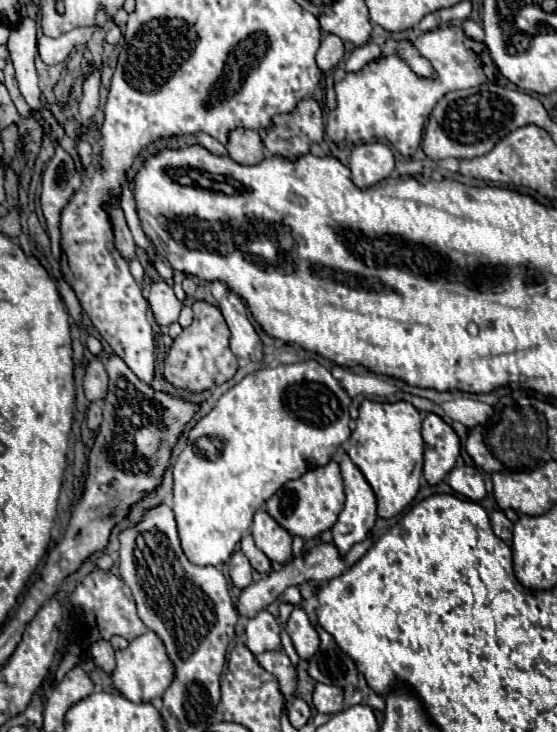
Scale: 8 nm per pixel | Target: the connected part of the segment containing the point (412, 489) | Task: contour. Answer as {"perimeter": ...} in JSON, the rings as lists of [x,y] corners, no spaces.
{"perimeter":[[[363,400],[359,404],[359,416],[347,444],[347,454],[371,484],[377,496],[377,514],[381,518],[399,514],[419,492],[419,478],[423,470],[421,420],[419,410],[405,400]]]}

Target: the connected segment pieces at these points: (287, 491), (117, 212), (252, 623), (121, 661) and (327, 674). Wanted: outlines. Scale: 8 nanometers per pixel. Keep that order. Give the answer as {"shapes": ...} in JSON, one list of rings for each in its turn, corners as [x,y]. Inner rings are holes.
{"shapes":[[[[329,460],[325,466],[309,468],[301,478],[285,482],[269,500],[267,500],[267,512],[293,536],[301,538],[315,538],[321,532],[329,530],[335,524],[335,518],[339,516],[339,510],[343,510],[343,478],[339,472],[339,464],[335,460]]],[[[111,202],[111,206],[107,206],[107,210],[111,214],[111,222],[113,222],[113,230],[115,230],[115,242],[117,242],[119,252],[127,260],[133,260],[135,258],[135,242],[133,242],[129,228],[127,228],[127,222],[125,222],[125,216],[123,216],[119,202]]],[[[261,610],[245,624],[245,636],[247,636],[245,646],[253,654],[261,654],[265,650],[277,650],[281,646],[279,632],[281,632],[281,626],[275,620],[275,616],[271,616],[267,610]]],[[[145,632],[137,638],[133,638],[129,642],[127,648],[123,650],[115,650],[115,670],[109,674],[113,686],[131,702],[151,702],[155,696],[163,696],[163,690],[167,690],[167,686],[171,684],[171,662],[167,662],[167,652],[163,650],[163,642],[159,640],[159,636],[155,632]]],[[[315,624],[315,628],[321,638],[321,648],[307,662],[309,676],[315,682],[343,688],[347,706],[363,704],[373,710],[385,710],[385,700],[367,686],[365,678],[355,670],[355,664],[335,646],[335,640],[319,624]]]]}

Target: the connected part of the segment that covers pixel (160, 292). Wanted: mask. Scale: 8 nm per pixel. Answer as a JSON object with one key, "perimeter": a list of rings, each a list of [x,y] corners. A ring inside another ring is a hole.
{"perimeter":[[[163,280],[151,284],[147,302],[149,302],[149,306],[151,306],[153,314],[155,314],[157,324],[161,324],[161,326],[169,326],[171,322],[177,322],[179,312],[183,308],[183,304],[175,298],[173,288]]]}

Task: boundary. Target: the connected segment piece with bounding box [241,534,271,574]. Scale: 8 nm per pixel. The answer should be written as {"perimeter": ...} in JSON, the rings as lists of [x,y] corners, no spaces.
{"perimeter":[[[245,534],[245,536],[241,538],[241,550],[243,550],[243,554],[249,558],[251,566],[253,566],[257,572],[261,572],[261,574],[269,574],[269,572],[271,572],[269,558],[255,546],[251,534]]]}

